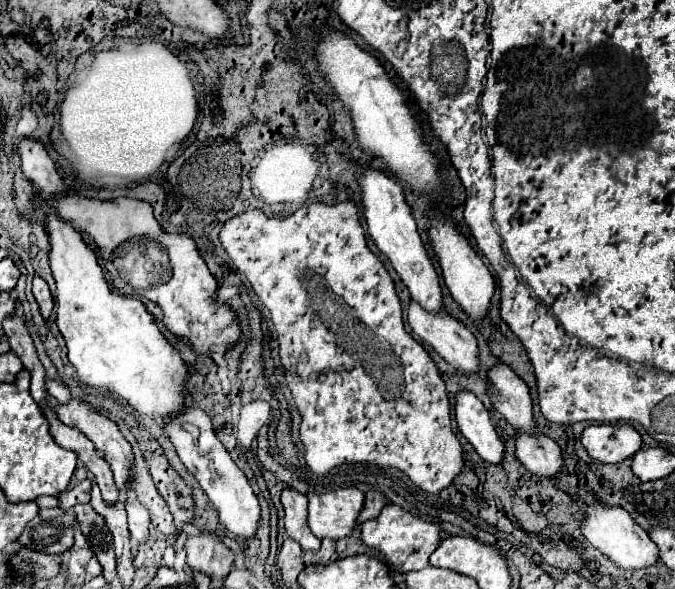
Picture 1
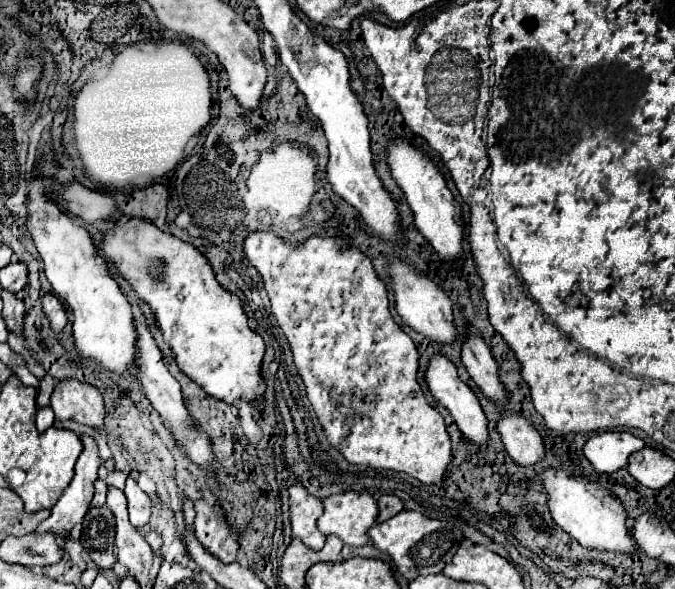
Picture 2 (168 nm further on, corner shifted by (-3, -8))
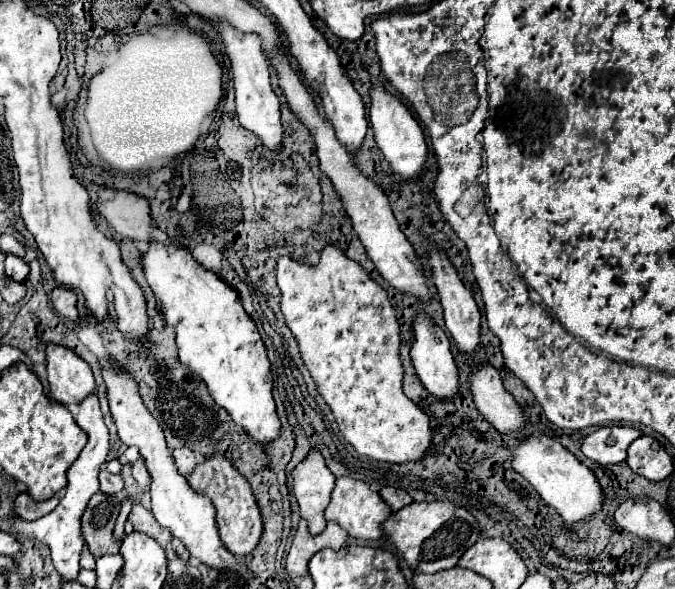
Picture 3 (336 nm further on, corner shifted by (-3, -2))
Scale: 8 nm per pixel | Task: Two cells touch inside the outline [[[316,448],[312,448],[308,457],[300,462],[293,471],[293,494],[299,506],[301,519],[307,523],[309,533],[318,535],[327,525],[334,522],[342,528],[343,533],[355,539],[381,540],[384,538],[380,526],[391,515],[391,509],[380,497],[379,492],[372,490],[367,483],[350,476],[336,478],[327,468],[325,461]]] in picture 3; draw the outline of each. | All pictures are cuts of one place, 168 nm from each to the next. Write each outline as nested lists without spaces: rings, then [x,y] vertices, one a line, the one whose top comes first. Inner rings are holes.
[[[312,448],[308,457],[291,471],[292,491],[297,499],[301,519],[307,523],[311,535],[318,535],[326,528],[328,521],[324,518],[324,512],[330,503],[336,481],[321,454]]]
[[[350,476],[336,478],[330,503],[325,508],[324,518],[342,528],[343,533],[355,539],[381,540],[384,538],[380,526],[391,515],[391,509],[380,497],[379,492],[372,490],[367,483]]]

